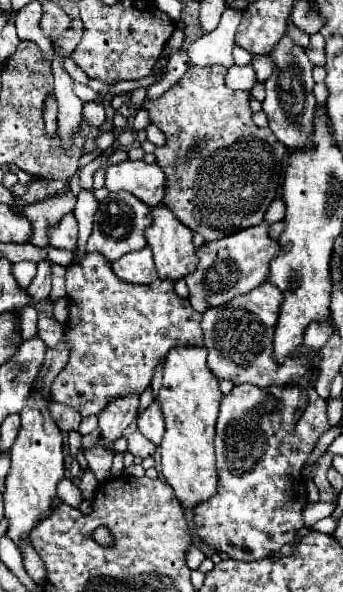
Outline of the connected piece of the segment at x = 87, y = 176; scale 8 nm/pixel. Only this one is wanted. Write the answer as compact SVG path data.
M114 148L105 150L102 156L84 166L80 173L80 187L85 190L94 191L93 176L94 173L108 160L110 155L114 152Z

